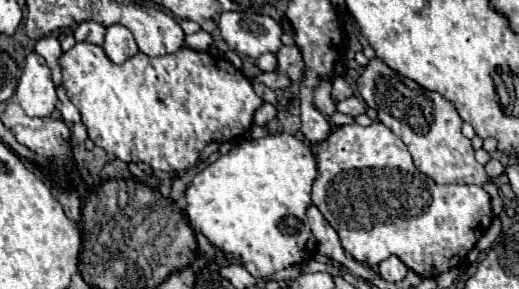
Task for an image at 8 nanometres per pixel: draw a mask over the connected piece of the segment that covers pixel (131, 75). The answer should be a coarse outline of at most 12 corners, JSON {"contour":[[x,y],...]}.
{"contour":[[76,43],[62,85],[94,145],[182,171],[264,103],[182,47],[116,65]]}

